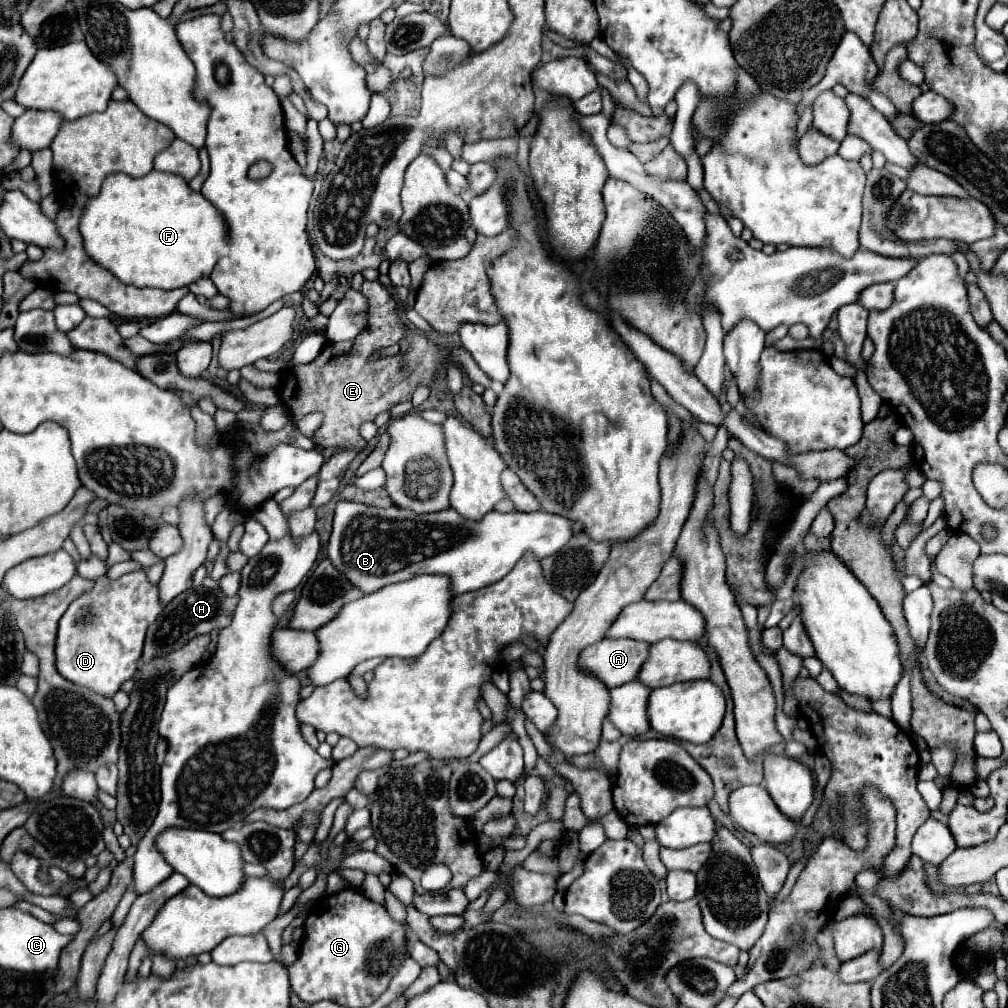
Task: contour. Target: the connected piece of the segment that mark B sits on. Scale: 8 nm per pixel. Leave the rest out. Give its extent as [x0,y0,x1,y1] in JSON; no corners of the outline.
[328,499,572,595]

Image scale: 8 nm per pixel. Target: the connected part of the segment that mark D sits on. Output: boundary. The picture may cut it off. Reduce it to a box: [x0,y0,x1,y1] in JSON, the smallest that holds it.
[54,569,162,699]

